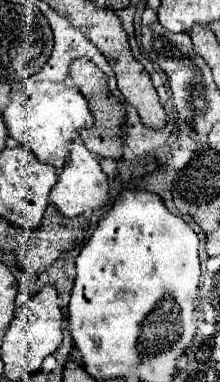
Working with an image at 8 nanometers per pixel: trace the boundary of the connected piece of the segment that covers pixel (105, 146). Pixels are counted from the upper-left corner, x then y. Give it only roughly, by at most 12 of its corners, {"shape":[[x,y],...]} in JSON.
{"shape":[[89,57],[69,67],[95,117],[81,141],[97,157],[121,159],[125,107]]}

